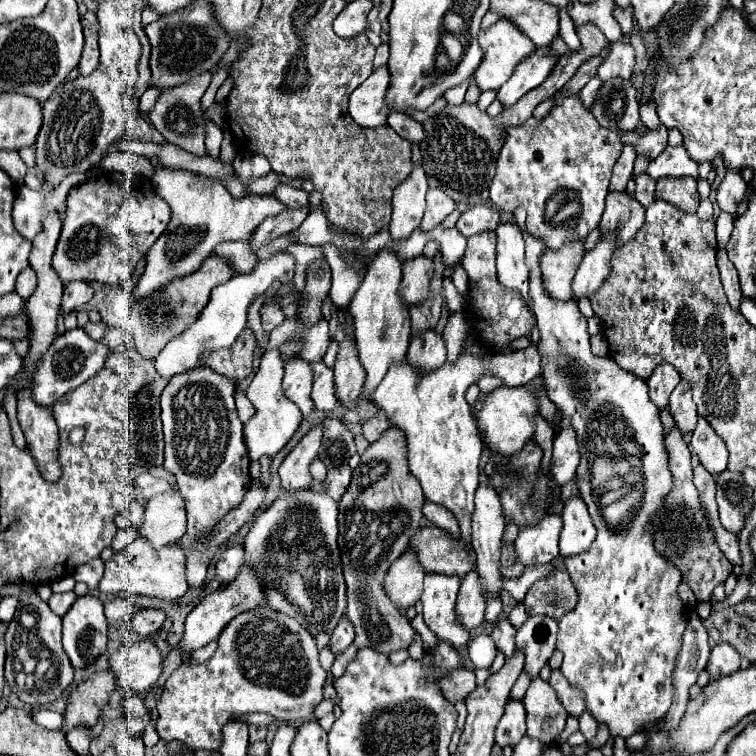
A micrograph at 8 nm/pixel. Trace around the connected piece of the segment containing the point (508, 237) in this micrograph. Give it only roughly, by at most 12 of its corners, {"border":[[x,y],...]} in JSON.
{"border":[[516,223],[496,229],[496,269],[504,287],[528,297],[524,237]]}

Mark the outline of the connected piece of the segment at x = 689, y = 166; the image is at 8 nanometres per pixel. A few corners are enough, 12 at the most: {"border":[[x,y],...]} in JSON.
{"border":[[684,145],[666,147],[646,171],[664,177],[698,177]]}

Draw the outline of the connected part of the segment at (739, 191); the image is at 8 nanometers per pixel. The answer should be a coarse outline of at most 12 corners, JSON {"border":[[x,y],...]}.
{"border":[[728,169],[718,187],[720,211],[736,219],[748,187],[740,171]]}

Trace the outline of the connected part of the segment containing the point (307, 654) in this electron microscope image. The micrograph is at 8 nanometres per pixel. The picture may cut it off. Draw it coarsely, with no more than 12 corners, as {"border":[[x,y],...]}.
{"border":[[270,607],[164,683],[156,731],[218,751],[250,713],[302,723],[328,673]]}

